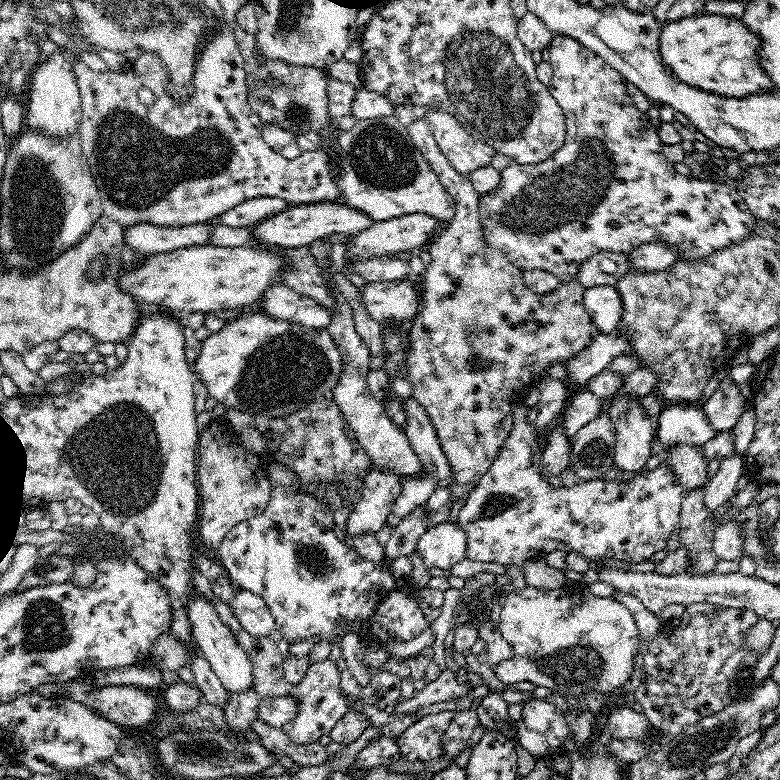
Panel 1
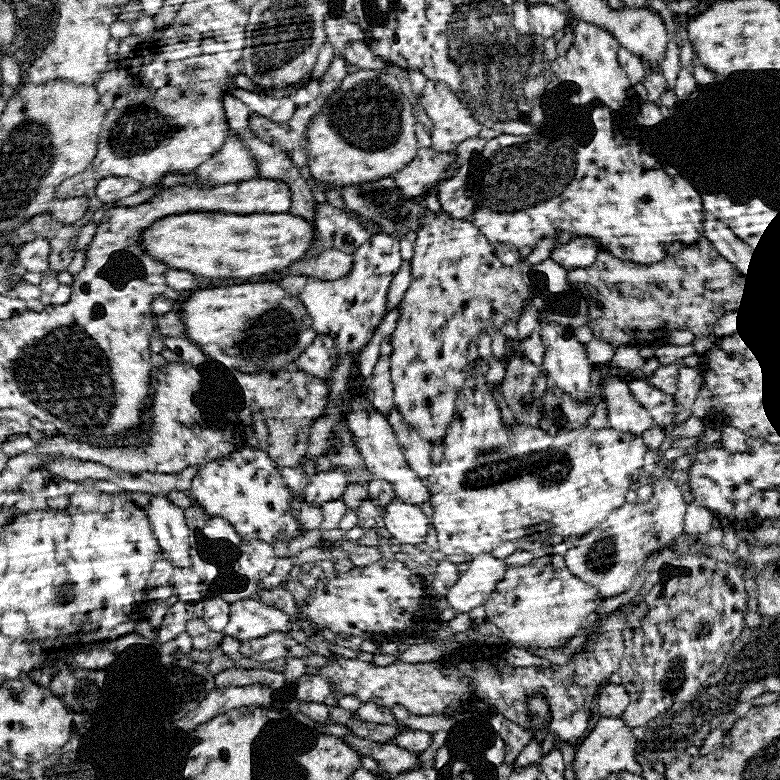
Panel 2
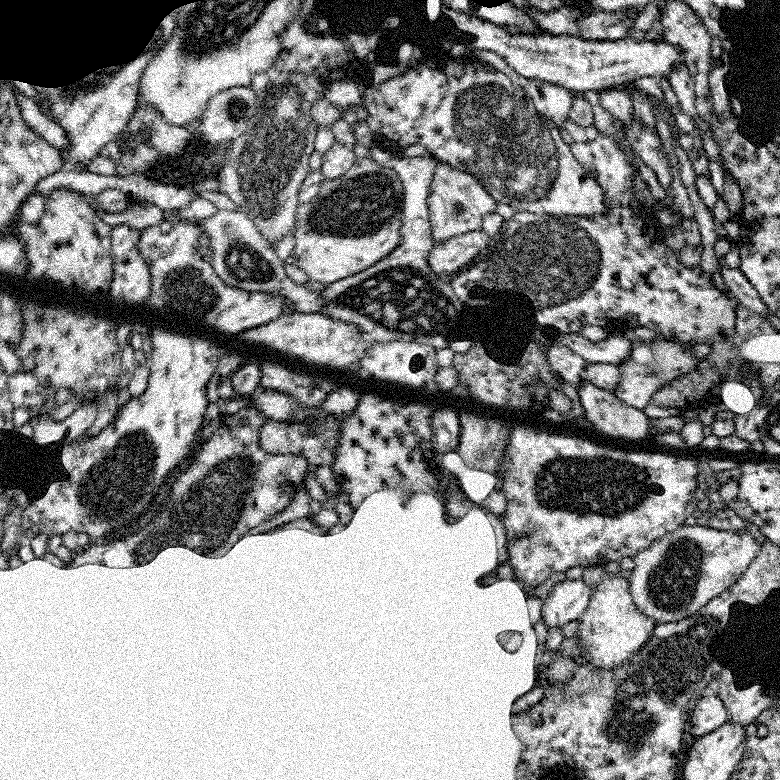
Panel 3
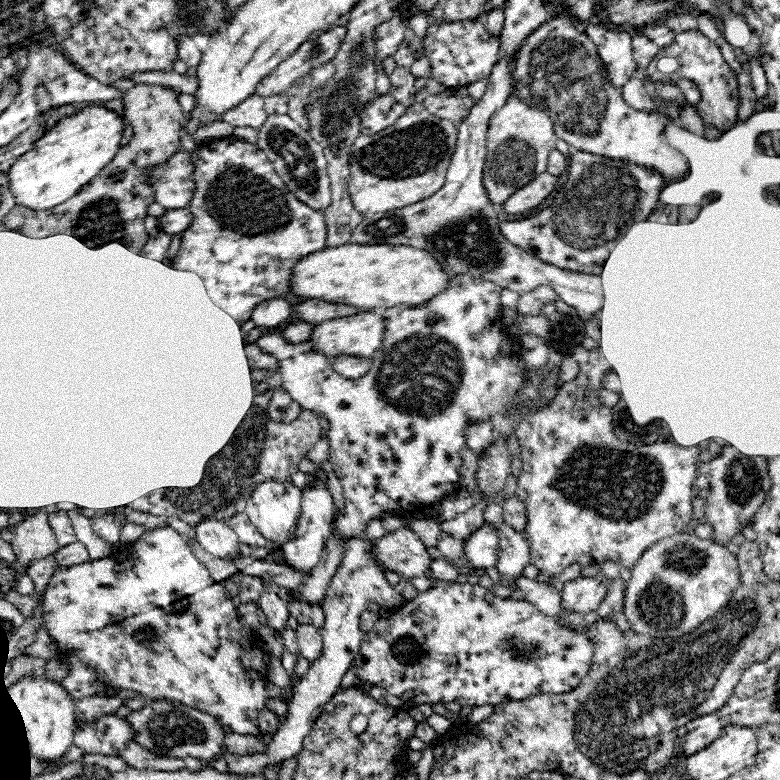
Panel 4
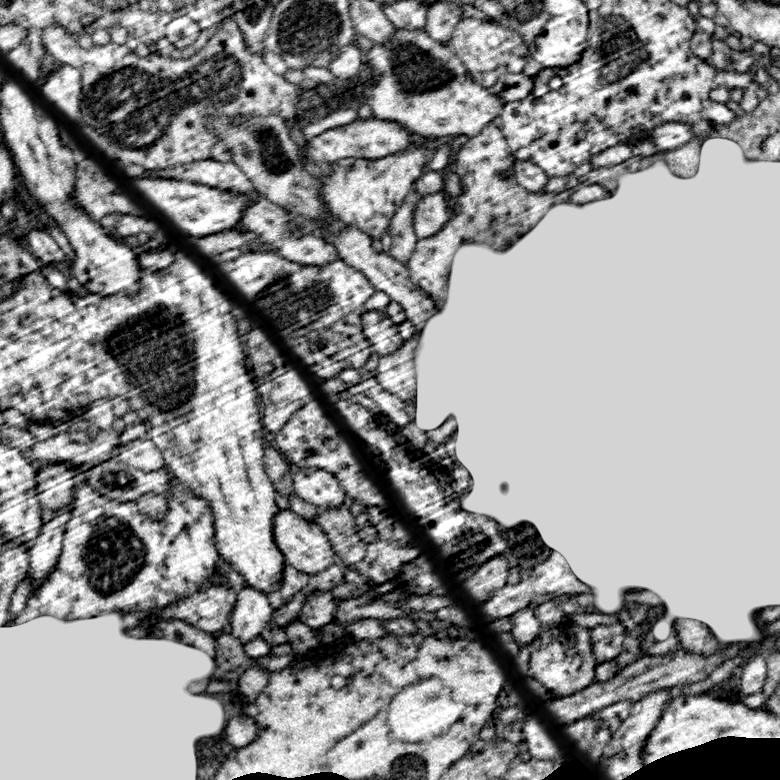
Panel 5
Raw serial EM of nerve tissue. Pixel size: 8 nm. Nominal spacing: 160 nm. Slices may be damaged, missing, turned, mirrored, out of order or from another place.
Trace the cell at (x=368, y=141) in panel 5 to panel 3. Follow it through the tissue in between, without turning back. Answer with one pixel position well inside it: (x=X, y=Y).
(x=103, y=486)

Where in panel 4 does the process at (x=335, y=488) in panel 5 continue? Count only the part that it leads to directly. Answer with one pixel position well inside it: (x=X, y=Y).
(x=318, y=506)

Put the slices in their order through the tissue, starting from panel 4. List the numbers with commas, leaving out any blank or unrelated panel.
4, 3, 2, 1, 5

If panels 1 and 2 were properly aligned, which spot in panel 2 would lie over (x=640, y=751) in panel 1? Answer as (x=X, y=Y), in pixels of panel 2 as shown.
(x=624, y=732)

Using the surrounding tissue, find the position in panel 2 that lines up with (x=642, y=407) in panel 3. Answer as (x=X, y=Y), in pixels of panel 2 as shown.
(x=588, y=324)

